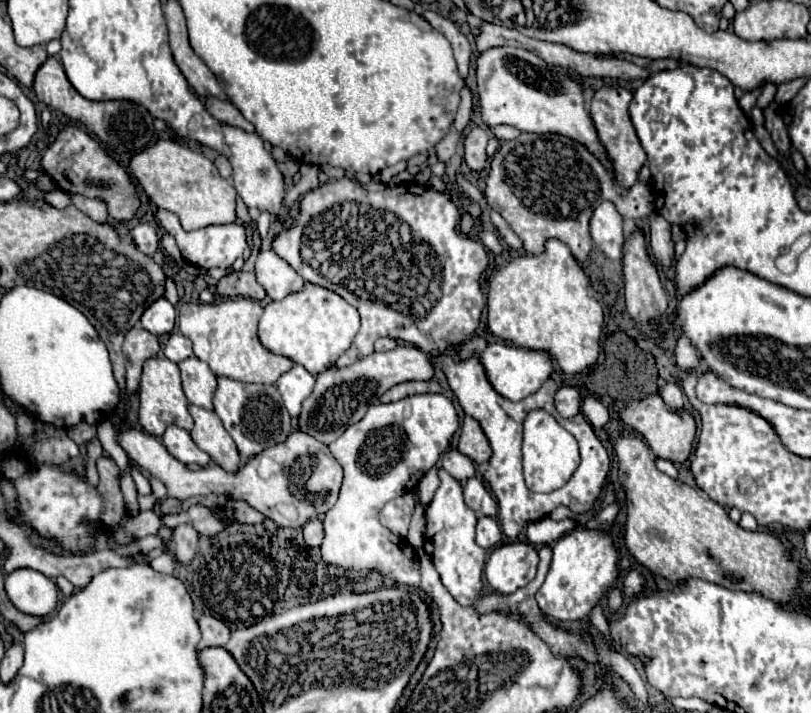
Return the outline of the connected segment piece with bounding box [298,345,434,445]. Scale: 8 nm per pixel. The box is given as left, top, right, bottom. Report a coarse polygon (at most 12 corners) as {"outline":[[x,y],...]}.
{"outline":[[418,347],[316,375],[298,427],[330,445],[390,387],[428,381]]}

